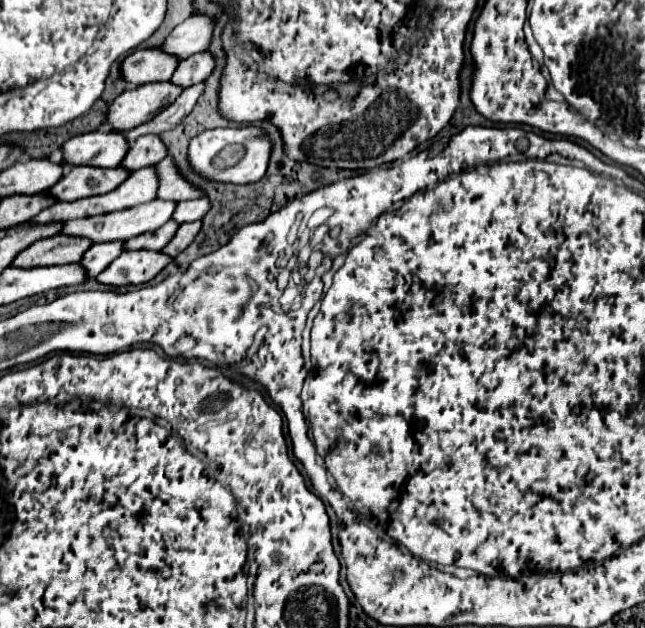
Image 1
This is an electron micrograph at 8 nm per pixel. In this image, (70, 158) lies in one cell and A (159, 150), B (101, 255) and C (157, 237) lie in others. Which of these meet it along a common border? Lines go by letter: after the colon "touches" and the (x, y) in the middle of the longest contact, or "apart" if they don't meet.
A: touches (124, 156)
B: apart
C: apart

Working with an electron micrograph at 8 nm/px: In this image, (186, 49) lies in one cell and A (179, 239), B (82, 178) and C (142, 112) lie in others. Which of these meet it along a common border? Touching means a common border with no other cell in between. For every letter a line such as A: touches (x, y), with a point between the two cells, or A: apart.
A: apart
B: apart
C: apart

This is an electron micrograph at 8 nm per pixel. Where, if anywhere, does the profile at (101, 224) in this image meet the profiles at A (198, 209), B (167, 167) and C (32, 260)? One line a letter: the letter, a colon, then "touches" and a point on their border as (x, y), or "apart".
A: touches (173, 211)
B: touches (165, 199)
C: touches (77, 237)

